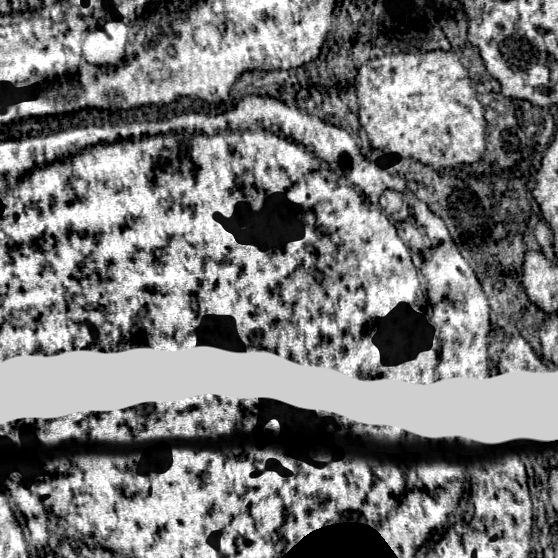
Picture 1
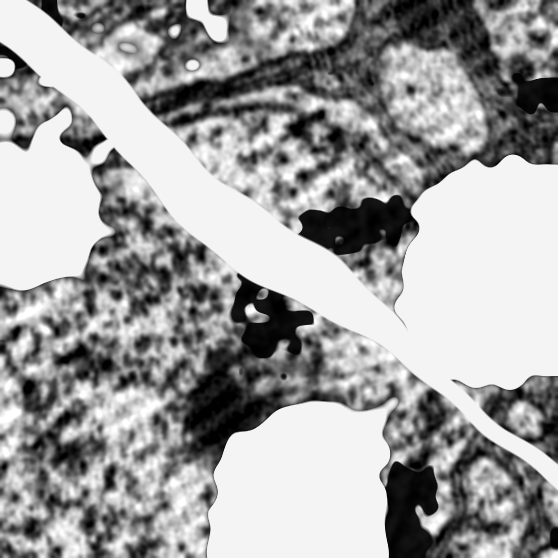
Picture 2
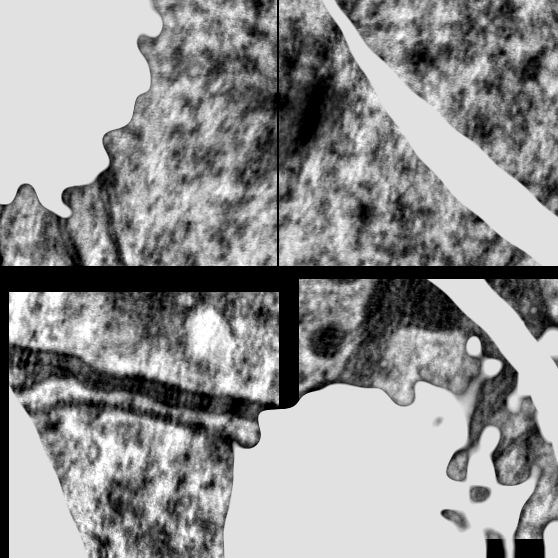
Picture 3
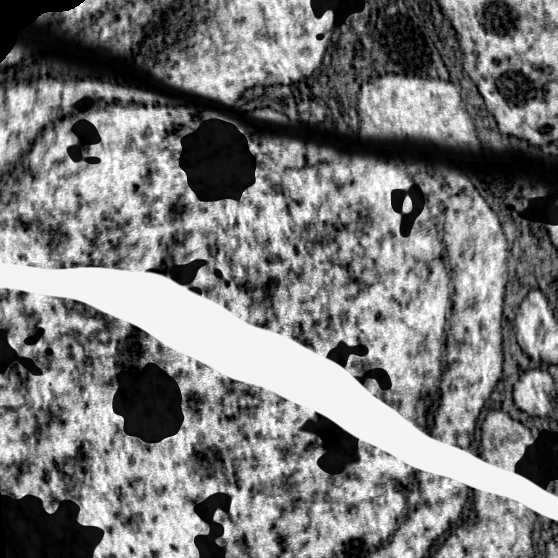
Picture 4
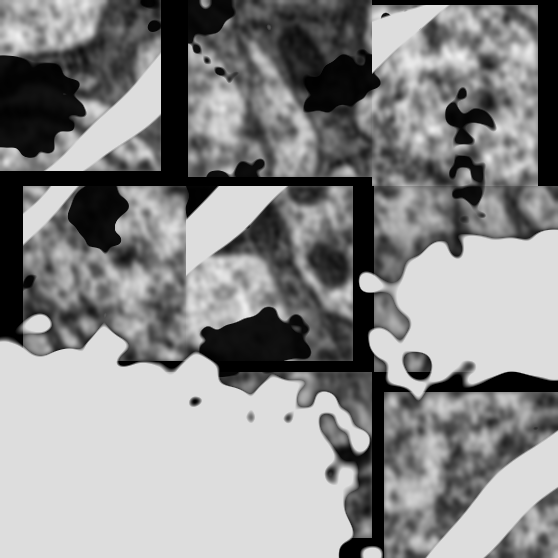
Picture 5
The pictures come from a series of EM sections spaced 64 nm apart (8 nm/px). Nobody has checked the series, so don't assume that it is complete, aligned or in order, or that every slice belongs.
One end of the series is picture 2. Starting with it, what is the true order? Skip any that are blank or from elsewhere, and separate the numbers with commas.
2, 3, 5, 1, 4

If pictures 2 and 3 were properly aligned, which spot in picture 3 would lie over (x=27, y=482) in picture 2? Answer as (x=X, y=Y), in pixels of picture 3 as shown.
(x=523, y=140)

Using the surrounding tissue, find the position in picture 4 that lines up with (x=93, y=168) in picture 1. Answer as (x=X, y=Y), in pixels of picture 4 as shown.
(x=107, y=128)

